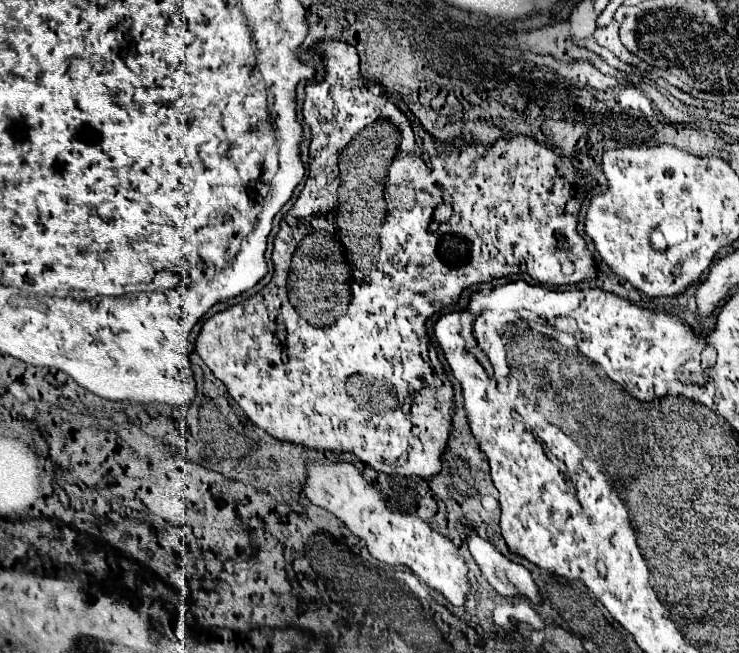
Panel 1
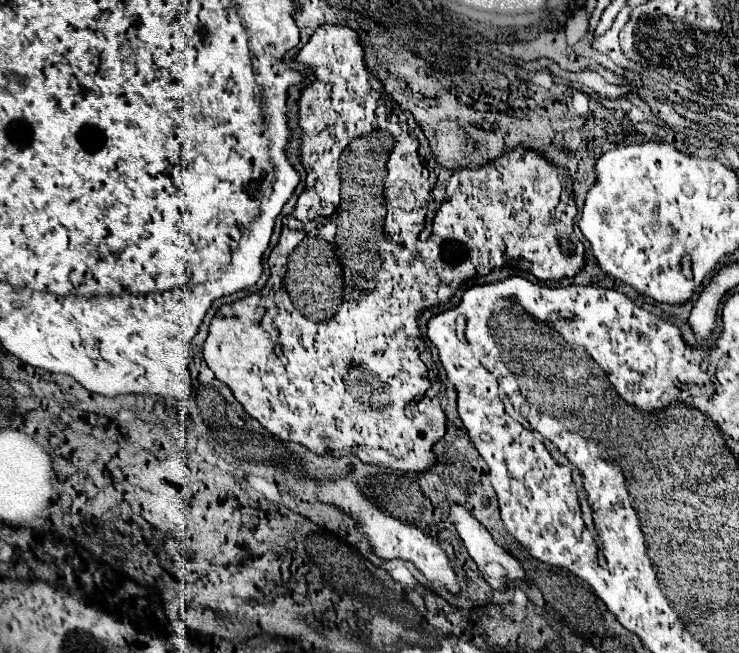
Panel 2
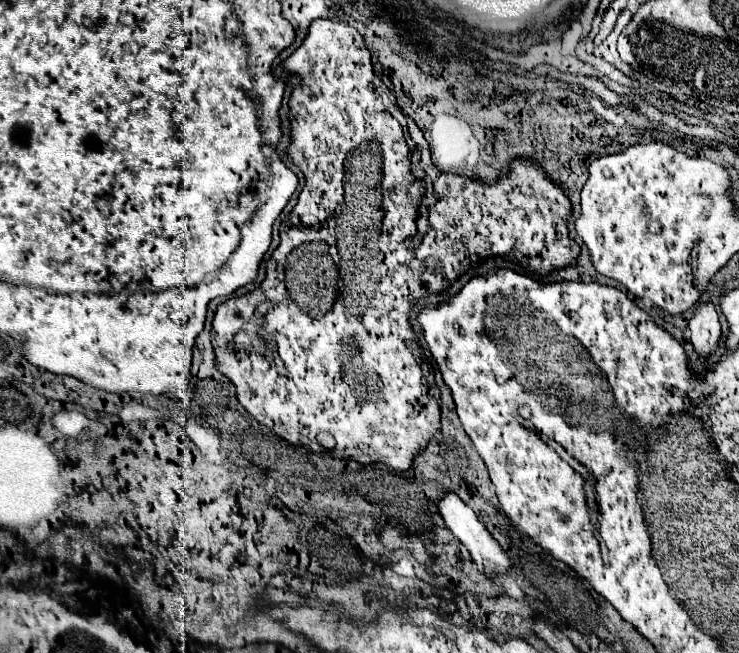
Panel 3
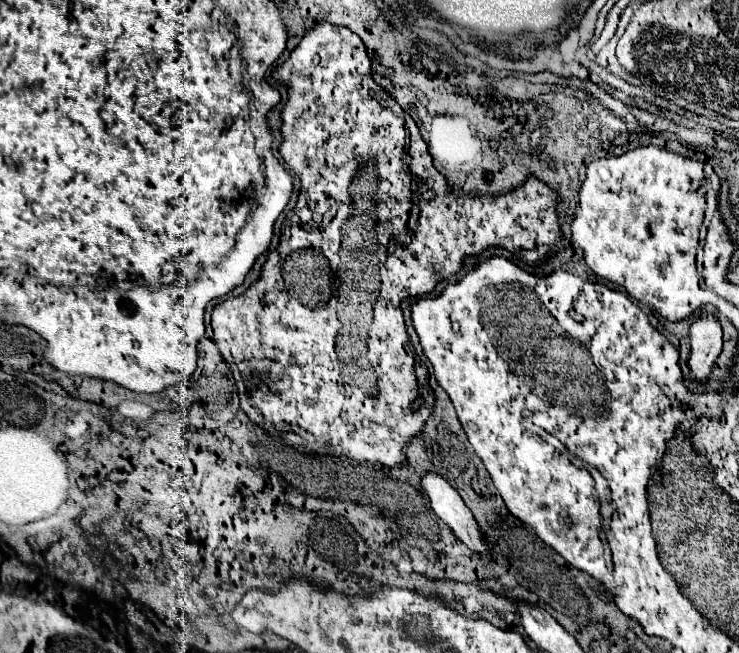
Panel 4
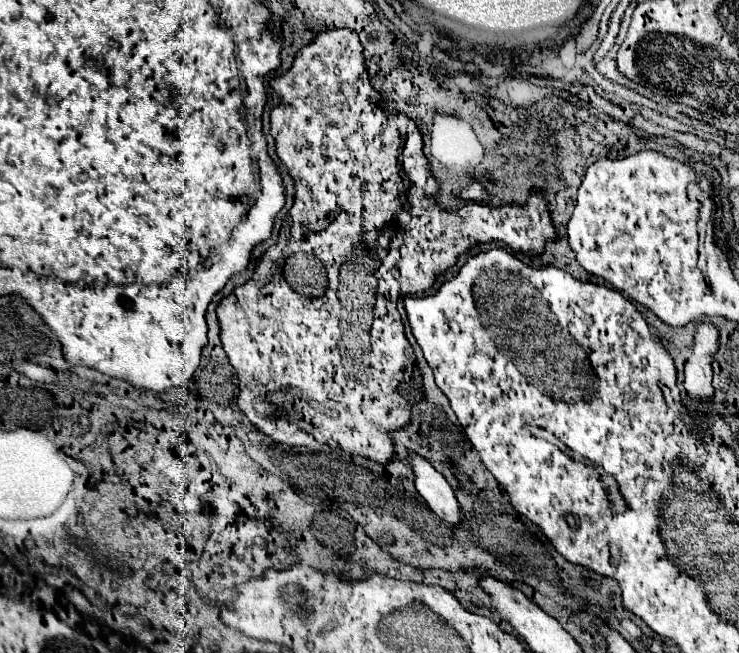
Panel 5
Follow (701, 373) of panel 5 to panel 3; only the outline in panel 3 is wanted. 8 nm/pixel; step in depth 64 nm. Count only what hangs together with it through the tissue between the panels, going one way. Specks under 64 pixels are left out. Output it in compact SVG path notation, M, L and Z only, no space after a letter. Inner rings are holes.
M700 302L694 316L690 318L688 328L690 328L690 340L698 356L708 358L718 348L718 340L720 340L720 324L714 304Z

